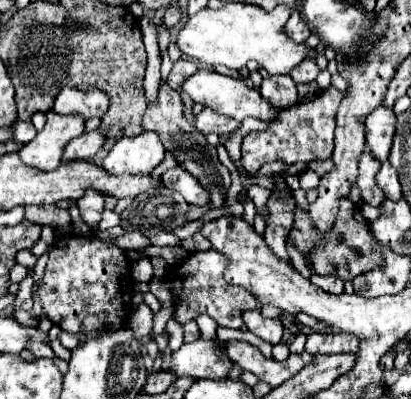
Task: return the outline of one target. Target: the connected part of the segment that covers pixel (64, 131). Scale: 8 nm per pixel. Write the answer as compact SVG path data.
M49 110L45 128L19 150L21 162L43 172L55 170L61 164L67 142L83 134L83 122L81 116L61 116Z

